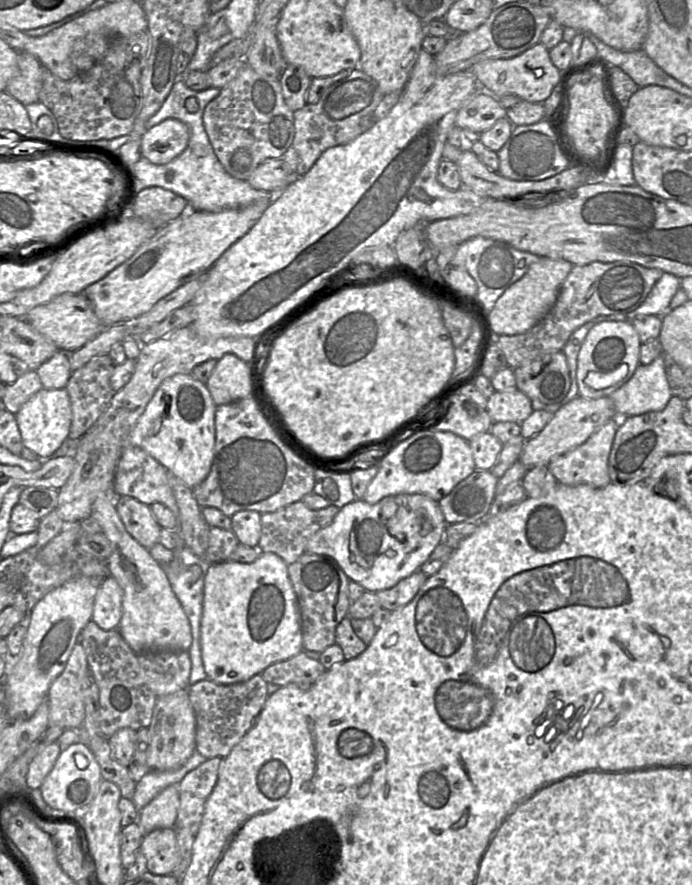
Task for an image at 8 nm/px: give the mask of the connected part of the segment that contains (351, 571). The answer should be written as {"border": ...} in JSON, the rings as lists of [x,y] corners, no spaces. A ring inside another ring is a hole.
{"border":[[[424,494],[386,496],[376,504],[355,499],[340,508],[330,524],[309,538],[305,553],[332,557],[350,580],[363,586],[366,591],[376,593],[395,586],[400,580],[420,570],[434,549],[444,541],[446,527],[439,502]]]}

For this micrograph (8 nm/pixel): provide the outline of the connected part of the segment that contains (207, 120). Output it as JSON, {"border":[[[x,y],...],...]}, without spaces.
{"border":[[[244,64],[237,76],[211,100],[203,113],[203,124],[215,155],[232,177],[247,181],[252,172],[265,160],[281,158],[294,139],[294,112],[285,103],[279,77],[260,74]]]}

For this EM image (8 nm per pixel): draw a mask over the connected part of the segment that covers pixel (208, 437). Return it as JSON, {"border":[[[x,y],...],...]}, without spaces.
{"border":[[[176,374],[164,380],[147,404],[134,428],[125,440],[125,447],[137,446],[161,463],[170,474],[193,489],[208,476],[214,459],[215,409],[212,397],[204,383],[191,374]]]}

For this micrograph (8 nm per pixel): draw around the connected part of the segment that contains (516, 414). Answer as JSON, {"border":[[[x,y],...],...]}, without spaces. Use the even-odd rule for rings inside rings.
{"border":[[[518,388],[495,391],[487,402],[487,412],[494,422],[521,424],[533,412],[531,399]]]}

